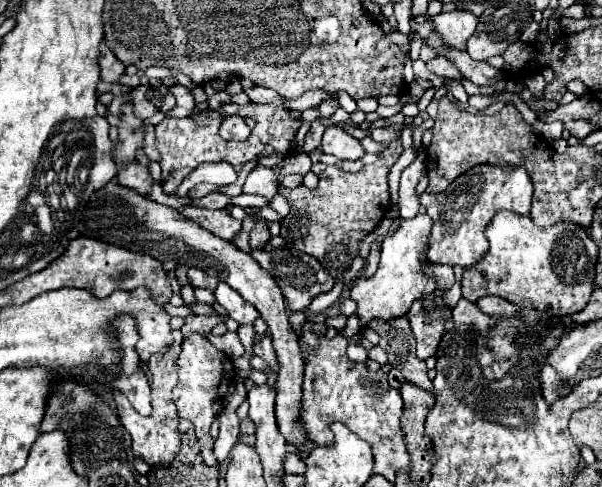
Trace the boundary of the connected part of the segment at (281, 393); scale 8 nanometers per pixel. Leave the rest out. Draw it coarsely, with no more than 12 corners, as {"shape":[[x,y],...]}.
{"shape":[[109,181],[79,233],[205,269],[255,305],[279,361],[275,417],[297,451],[305,363],[279,285],[249,253]]}

